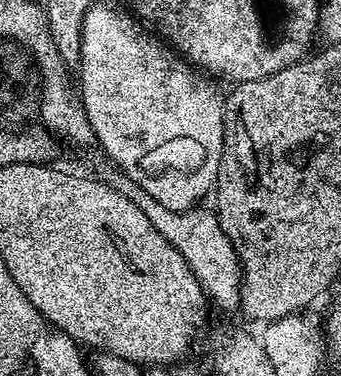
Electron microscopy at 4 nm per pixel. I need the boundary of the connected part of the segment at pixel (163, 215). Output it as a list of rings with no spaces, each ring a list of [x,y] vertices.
[[[153,203],[147,205],[146,211],[154,230],[158,230],[158,234],[162,234],[162,238],[166,238],[166,242],[170,242],[170,246],[182,256],[186,266],[190,266],[209,301],[228,312],[237,311],[240,308],[240,259],[226,238],[215,211],[208,209],[207,212],[204,206],[197,206],[187,212],[175,212]]]

